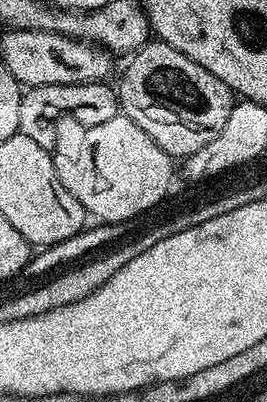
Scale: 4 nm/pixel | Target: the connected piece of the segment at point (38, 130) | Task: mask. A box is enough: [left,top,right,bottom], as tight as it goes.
[18,83,121,149]

